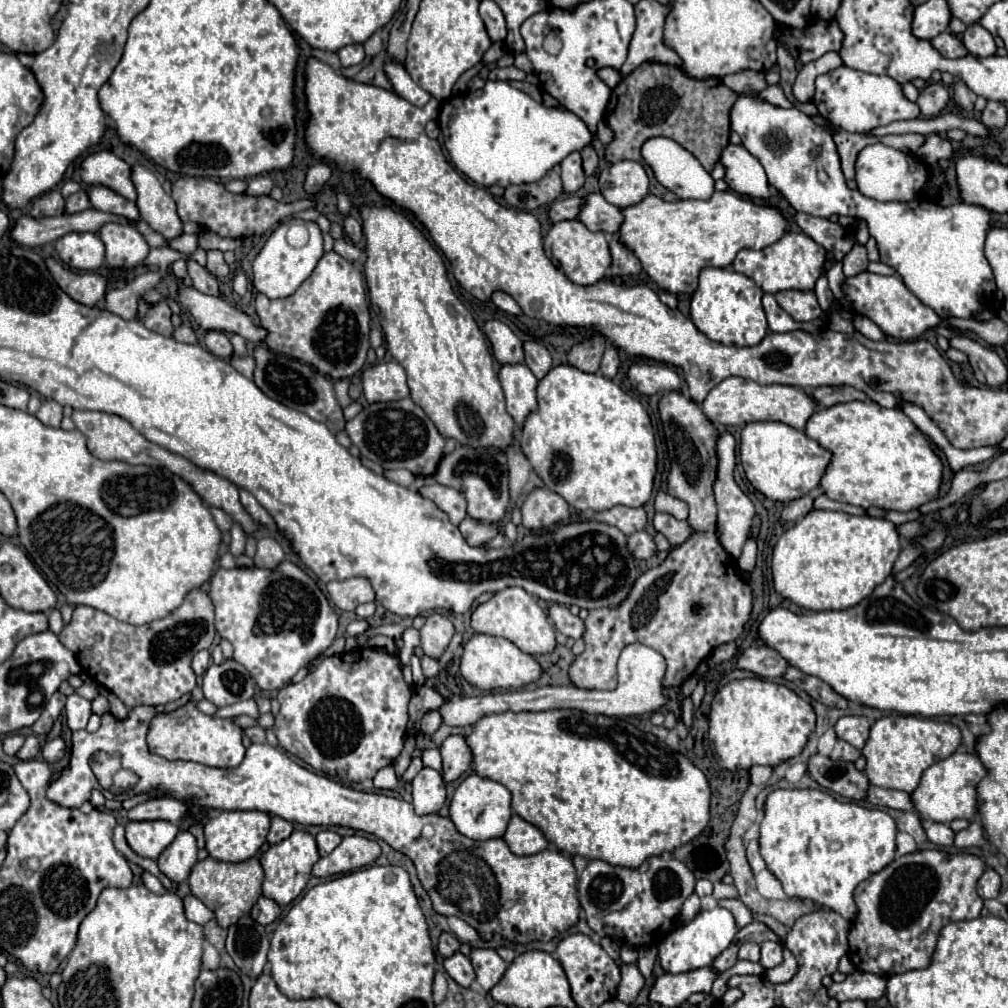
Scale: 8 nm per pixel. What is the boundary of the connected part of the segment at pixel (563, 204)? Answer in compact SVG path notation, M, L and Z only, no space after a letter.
M576 195L554 201L550 205L550 221L556 223L556 221L564 221L564 219L576 219L584 203L586 203L584 197L576 197Z

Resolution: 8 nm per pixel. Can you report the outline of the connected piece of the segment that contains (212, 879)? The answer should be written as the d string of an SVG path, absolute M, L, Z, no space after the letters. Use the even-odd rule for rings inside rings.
M206 857L204 861L194 865L188 877L190 893L198 897L214 913L218 925L224 929L250 913L252 905L262 895L262 881L264 881L264 869L258 857L252 857L242 863L222 863L222 861L214 861L212 857Z

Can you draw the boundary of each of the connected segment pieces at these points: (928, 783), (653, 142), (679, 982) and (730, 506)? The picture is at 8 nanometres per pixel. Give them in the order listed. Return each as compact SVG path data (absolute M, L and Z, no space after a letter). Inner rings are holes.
M952 753L922 773L920 785L912 793L914 809L920 819L950 823L954 819L972 819L976 815L976 785L986 777L982 761L974 753Z
M666 137L648 139L642 145L642 157L654 169L656 179L666 189L670 189L672 193L676 193L680 199L710 199L712 197L712 193L714 193L714 179L700 165L700 161L692 153L688 153L686 149L682 149L676 141L666 139Z
M710 967L686 971L686 973L664 973L656 979L650 1001L662 1007L680 1007L692 993L710 993L716 973Z
M726 429L718 431L716 457L718 457L718 471L716 471L716 481L714 481L714 497L716 497L716 503L718 503L718 529L722 533L720 535L720 543L734 559L738 559L744 541L750 537L754 505L742 493L742 489L736 485L736 481L732 477L732 473L734 473L734 437Z

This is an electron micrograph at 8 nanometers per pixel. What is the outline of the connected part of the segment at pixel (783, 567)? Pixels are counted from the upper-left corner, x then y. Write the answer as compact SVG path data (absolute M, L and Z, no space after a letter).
M810 511L774 547L774 589L804 609L850 609L890 575L898 553L896 527L886 519L854 517L840 511Z

